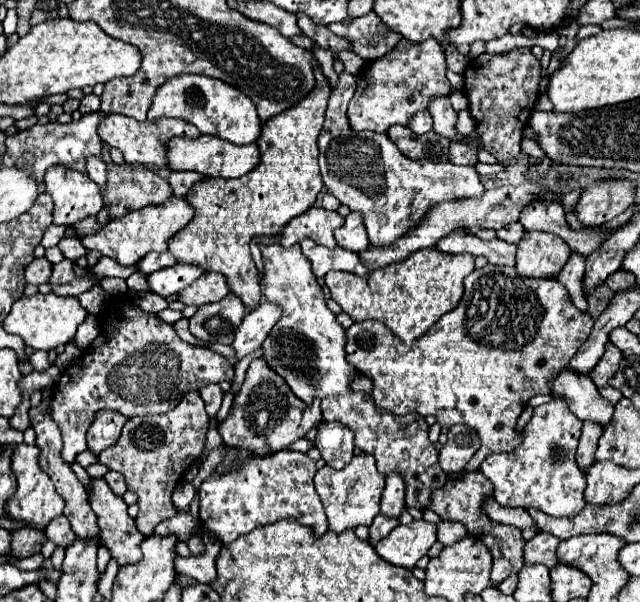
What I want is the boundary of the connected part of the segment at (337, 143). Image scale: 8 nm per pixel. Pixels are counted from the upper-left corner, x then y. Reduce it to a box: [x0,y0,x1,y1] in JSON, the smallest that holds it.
[318,72,484,246]

